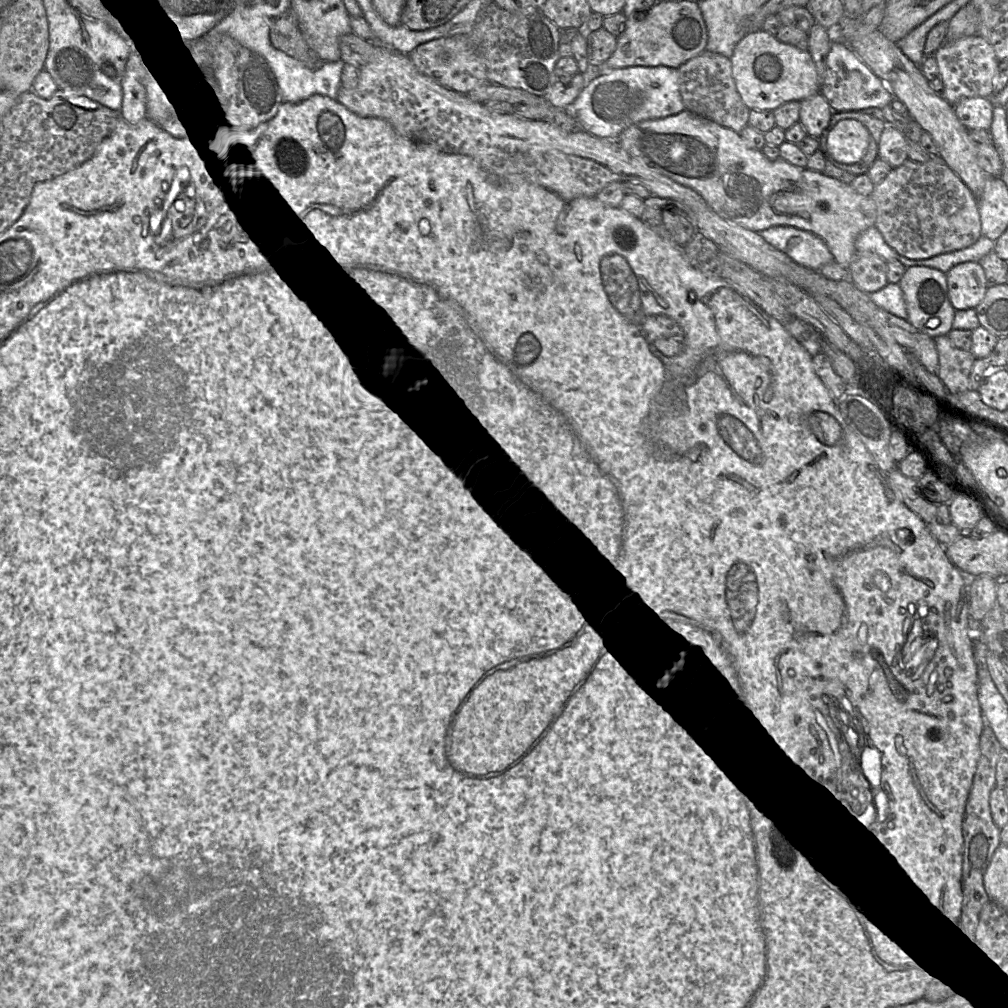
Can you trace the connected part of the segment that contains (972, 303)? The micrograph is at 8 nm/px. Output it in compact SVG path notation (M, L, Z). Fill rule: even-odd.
M964 262L946 273L948 296L955 310L975 309L987 291L986 277L979 262Z

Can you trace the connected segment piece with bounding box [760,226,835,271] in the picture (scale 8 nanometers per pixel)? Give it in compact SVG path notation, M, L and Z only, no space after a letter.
M772 226L760 235L797 264L813 271L835 261L826 243L812 232L792 226Z

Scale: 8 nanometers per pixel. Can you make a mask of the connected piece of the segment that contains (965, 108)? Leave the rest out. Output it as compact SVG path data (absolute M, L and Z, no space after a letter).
M963 98L953 107L956 116L968 130L982 129L989 131L994 109L989 98Z

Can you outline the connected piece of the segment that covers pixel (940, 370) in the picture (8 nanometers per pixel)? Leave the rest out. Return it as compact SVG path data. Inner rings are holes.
M947 335L934 338L938 353L937 375L950 394L969 390L969 375L975 361L970 351L955 347Z

